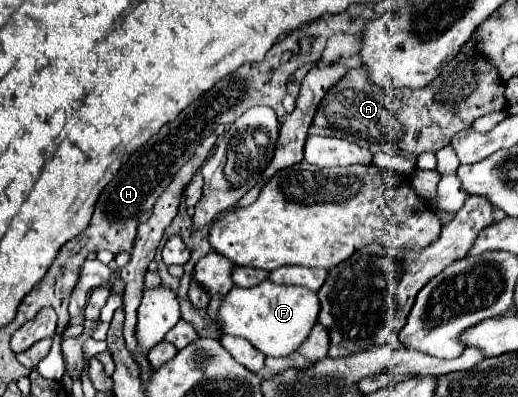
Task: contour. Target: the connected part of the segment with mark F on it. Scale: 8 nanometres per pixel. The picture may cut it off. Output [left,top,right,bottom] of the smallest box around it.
[216,281,320,357]

